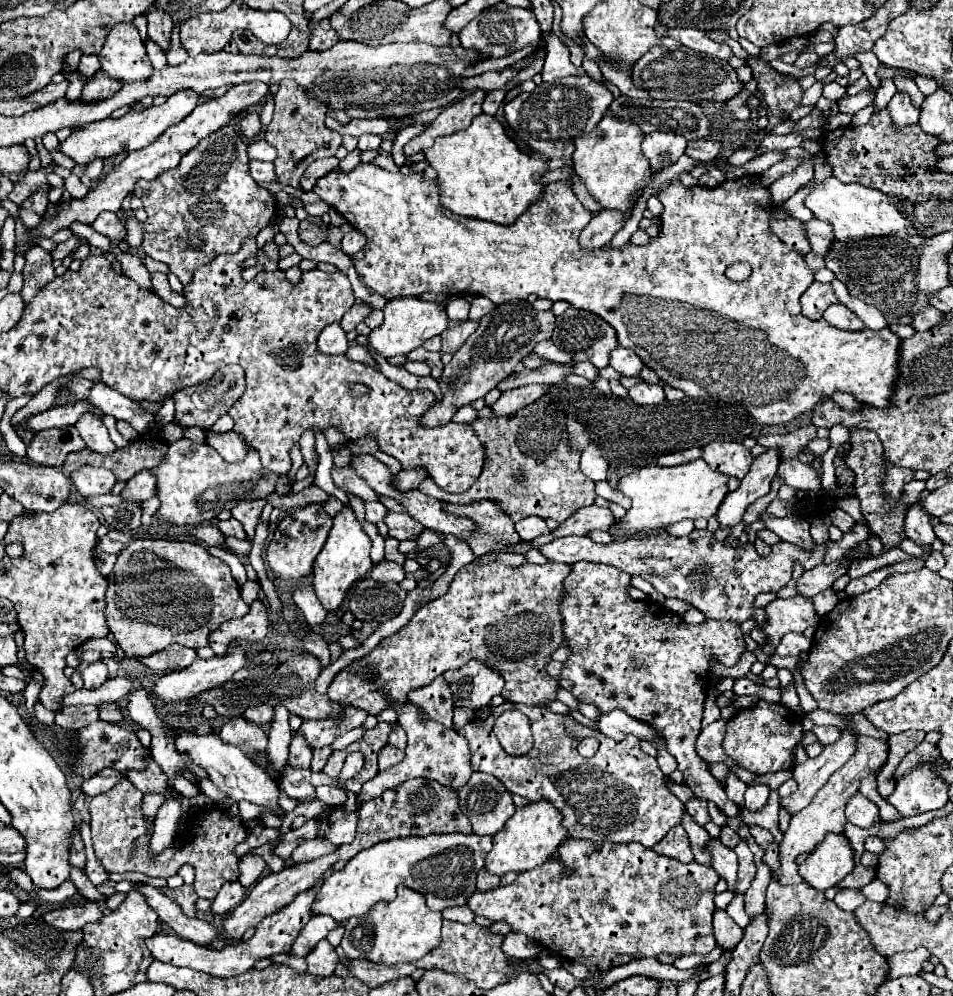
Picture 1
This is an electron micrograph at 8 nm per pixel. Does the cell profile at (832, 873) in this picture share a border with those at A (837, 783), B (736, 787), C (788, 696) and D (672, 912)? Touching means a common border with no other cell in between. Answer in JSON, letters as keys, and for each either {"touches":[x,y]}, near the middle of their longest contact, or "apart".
{"A":{"touches":[824,838]},"B":"apart","C":"apart","D":"apart"}

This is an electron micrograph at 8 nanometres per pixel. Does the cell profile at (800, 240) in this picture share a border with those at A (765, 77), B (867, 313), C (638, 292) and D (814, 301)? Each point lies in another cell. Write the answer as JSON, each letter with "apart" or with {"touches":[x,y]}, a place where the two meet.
{"A":"apart","B":"apart","C":{"touches":[780,238]},"D":"apart"}

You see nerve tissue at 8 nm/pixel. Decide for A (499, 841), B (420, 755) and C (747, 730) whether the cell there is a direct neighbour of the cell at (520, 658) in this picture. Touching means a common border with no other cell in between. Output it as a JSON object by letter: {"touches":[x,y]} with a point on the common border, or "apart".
{"A":"apart","B":{"touches":[394,699]},"C":"apart"}

